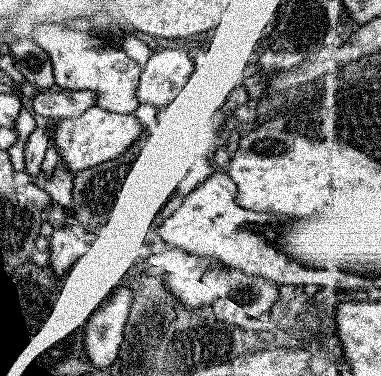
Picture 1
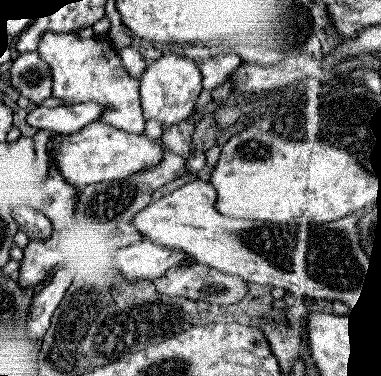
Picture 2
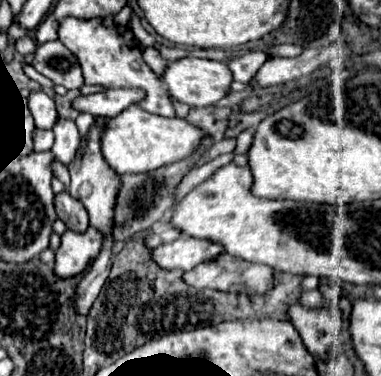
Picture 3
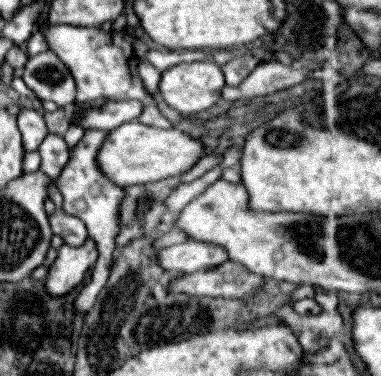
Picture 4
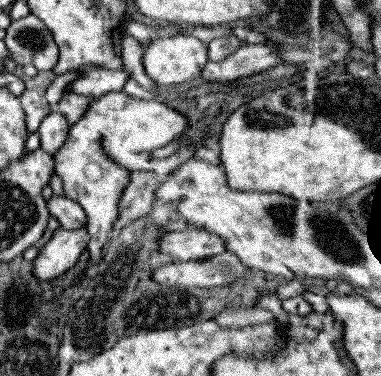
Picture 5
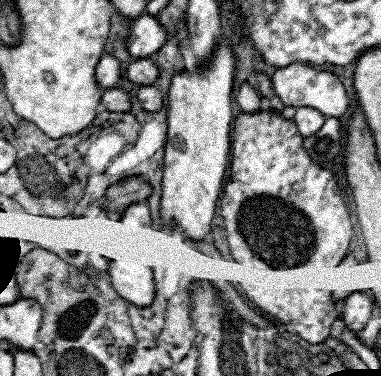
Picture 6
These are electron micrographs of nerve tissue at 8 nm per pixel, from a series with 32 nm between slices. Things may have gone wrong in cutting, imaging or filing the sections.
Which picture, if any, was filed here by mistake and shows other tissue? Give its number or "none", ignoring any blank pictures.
6

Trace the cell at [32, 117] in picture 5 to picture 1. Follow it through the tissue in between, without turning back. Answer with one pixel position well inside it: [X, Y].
[7, 106]

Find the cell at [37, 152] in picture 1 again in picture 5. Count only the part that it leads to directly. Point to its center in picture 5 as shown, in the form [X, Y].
[53, 132]

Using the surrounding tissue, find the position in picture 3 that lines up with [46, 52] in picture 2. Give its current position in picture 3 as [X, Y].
[69, 42]

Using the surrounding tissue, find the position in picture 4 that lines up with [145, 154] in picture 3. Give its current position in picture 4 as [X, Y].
[140, 167]

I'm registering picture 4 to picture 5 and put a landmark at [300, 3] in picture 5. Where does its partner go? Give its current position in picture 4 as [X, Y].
[314, 20]

